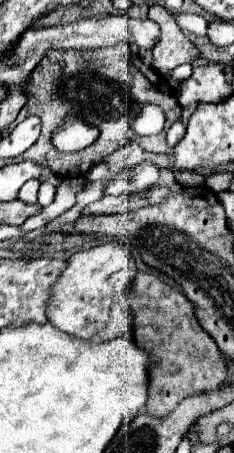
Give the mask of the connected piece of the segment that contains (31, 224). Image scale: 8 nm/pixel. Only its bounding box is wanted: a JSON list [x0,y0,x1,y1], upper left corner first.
[20,180,78,234]

